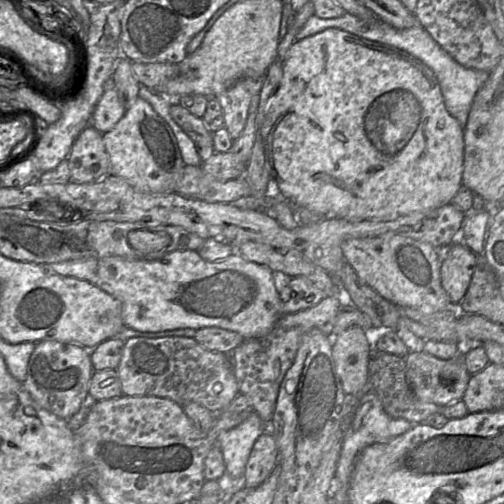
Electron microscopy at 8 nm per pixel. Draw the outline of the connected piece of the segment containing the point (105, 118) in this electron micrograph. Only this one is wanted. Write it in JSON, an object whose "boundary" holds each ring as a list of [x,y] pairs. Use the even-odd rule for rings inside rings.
{"boundary":[[[111,78],[93,110],[90,125],[104,134],[120,121],[125,112]]]}

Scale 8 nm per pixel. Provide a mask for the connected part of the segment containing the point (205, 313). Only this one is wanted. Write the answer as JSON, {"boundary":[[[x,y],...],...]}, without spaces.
{"boundary":[[[178,250],[155,260],[134,260],[109,256],[42,266],[47,273],[86,280],[120,300],[125,327],[140,332],[162,332],[181,328],[199,330],[206,327],[218,327],[239,333],[246,340],[266,336],[282,316],[279,277],[267,267],[248,261],[237,252],[217,262],[208,262],[202,259],[194,250]]]}

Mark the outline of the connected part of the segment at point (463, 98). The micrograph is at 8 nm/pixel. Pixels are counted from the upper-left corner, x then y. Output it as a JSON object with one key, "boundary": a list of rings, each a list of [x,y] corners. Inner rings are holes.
{"boundary":[[[348,12],[339,18],[329,19],[322,19],[316,15],[312,15],[296,34],[295,41],[322,32],[327,28],[338,28],[363,39],[391,46],[405,51],[422,61],[431,68],[436,75],[447,111],[465,130],[474,97],[478,90],[487,81],[490,73],[465,68],[456,62],[444,49],[439,46],[439,44],[437,44],[437,42],[434,41],[430,34],[420,24],[407,29],[396,29],[379,18],[372,21],[366,21]]]}

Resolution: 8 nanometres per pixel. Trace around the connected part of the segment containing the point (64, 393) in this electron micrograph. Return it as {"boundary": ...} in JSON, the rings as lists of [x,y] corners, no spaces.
{"boundary":[[[43,340],[35,345],[23,385],[42,408],[68,420],[80,410],[88,397],[89,384],[94,371],[87,348],[75,343]]]}

